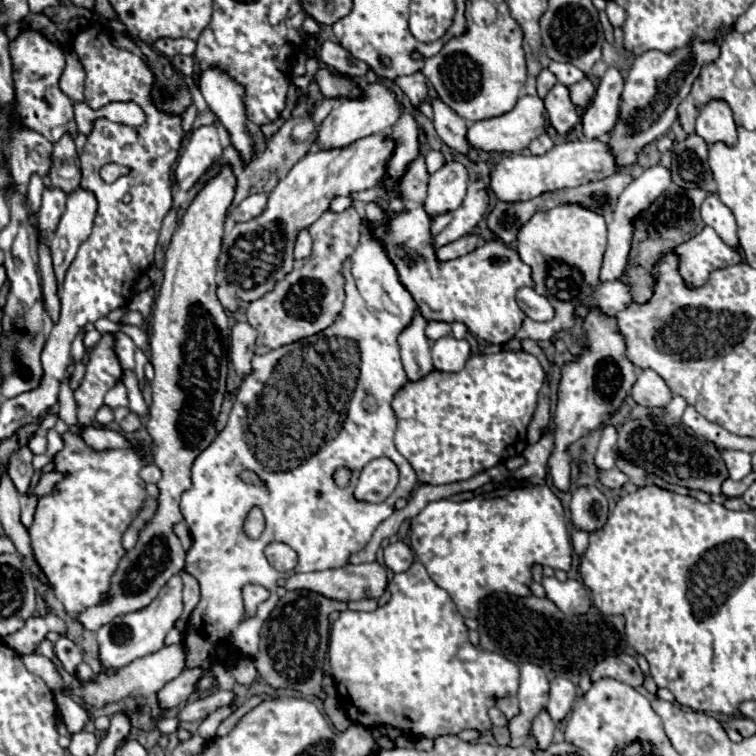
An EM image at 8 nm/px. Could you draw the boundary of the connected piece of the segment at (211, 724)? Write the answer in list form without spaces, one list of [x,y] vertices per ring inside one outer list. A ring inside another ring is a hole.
[[[236,705],[234,707],[222,707],[222,709],[218,709],[218,711],[214,711],[214,713],[210,713],[202,723],[200,723],[200,727],[198,727],[198,733],[202,735],[202,737],[206,737],[206,739],[212,739],[214,735],[216,735],[216,729],[218,729],[218,725],[232,713],[236,709]]]

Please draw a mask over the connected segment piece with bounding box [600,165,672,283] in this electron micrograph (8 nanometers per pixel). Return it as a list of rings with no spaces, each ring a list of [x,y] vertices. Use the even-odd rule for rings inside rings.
[[[654,165],[654,167],[646,169],[640,177],[636,177],[624,189],[624,193],[618,197],[618,207],[614,211],[612,221],[608,223],[608,247],[606,247],[604,263],[602,263],[602,269],[600,269],[600,283],[620,279],[620,275],[624,273],[624,267],[628,265],[628,251],[632,247],[632,227],[634,227],[634,219],[644,211],[644,207],[650,207],[668,189],[670,183],[672,183],[670,171],[664,169],[664,167],[660,167],[660,165]]]

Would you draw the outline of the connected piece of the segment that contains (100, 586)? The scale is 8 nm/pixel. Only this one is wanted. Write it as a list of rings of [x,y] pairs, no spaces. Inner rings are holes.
[[[66,431],[62,439],[64,439],[64,449],[54,455],[54,469],[64,477],[54,485],[50,495],[38,499],[34,521],[28,533],[30,533],[30,547],[34,559],[42,569],[42,573],[46,575],[52,595],[58,601],[62,601],[68,613],[82,613],[92,605],[100,605],[104,597],[110,599],[108,595],[110,579],[120,559],[126,555],[126,549],[122,547],[122,535],[138,515],[140,507],[144,505],[146,483],[140,479],[142,461],[132,449],[96,451],[88,447],[84,439],[80,439],[80,435],[70,431]]]

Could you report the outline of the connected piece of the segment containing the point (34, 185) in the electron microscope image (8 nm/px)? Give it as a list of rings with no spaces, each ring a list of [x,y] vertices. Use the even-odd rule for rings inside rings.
[[[32,175],[30,185],[28,185],[28,201],[30,201],[30,215],[32,215],[32,217],[36,217],[36,215],[38,215],[40,199],[42,199],[42,191],[44,191],[42,179],[40,179],[38,175]]]

